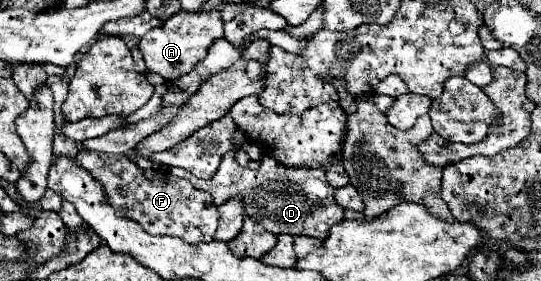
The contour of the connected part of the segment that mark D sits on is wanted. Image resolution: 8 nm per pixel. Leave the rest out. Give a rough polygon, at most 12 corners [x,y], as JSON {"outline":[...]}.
{"outline":[[263,158],[215,176],[169,172],[217,206],[241,198],[245,216],[275,236],[325,240],[343,220],[321,170]]}

